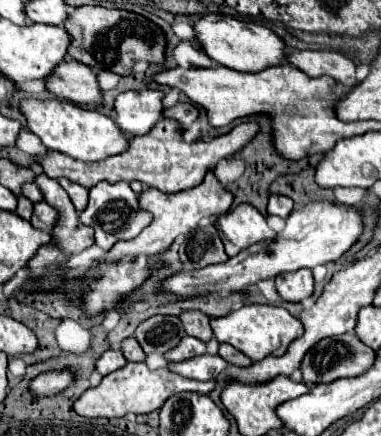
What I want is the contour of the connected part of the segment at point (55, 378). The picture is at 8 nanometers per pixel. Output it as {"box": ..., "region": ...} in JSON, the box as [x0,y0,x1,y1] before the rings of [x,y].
{"box":[31,371,75,395],"region":[[[53,371],[53,373],[45,373],[39,375],[31,381],[31,391],[35,395],[55,395],[61,393],[65,387],[69,387],[75,381],[75,375],[71,371]]]}

